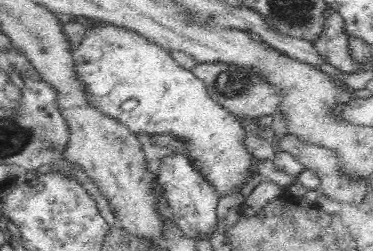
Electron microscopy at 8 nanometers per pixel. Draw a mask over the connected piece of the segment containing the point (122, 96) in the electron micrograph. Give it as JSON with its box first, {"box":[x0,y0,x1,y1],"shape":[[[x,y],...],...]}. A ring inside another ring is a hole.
{"box":[70,20,257,198],"shape":[[[95,20],[95,23],[84,25],[84,34],[75,44],[70,44],[70,58],[74,75],[82,83],[86,101],[98,113],[117,119],[127,131],[135,135],[170,135],[184,143],[184,155],[192,161],[192,167],[202,175],[203,180],[213,188],[219,198],[227,197],[235,191],[241,191],[245,185],[253,181],[257,175],[253,171],[253,161],[257,158],[247,150],[243,122],[227,108],[219,105],[206,90],[203,80],[199,79],[192,70],[183,68],[167,51],[137,31],[133,31],[117,24]],[[129,99],[135,99],[137,105],[130,111],[121,109],[121,105]]]}

